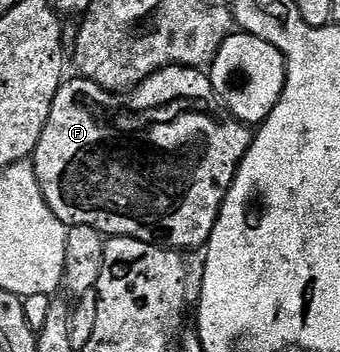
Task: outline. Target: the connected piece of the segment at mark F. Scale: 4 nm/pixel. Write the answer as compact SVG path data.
M168 65L166 69L160 69L155 71L152 75L147 78L146 81L142 81L140 85L134 85L132 89L128 90L124 94L125 97L120 101L118 94L116 92L105 89L101 85L95 84L93 81L88 81L86 77L80 75L74 76L74 81L69 81L70 79L62 80L59 91L55 95L55 99L51 103L51 115L47 115L47 127L43 127L43 131L39 135L39 143L35 147L33 156L31 158L33 163L33 170L35 175L39 179L39 187L43 191L45 196L45 202L51 207L51 211L57 218L62 221L66 227L71 225L86 225L87 227L95 227L101 233L105 234L106 238L111 237L130 237L136 241L142 241L143 243L151 243L152 245L160 245L162 249L167 249L170 251L186 251L185 249L197 249L200 250L202 247L208 245L209 236L211 231L215 227L215 223L219 219L219 211L223 207L225 202L225 197L229 193L229 188L233 186L233 180L237 174L237 169L241 165L241 160L247 155L247 151L251 147L255 133L252 128L248 125L244 125L239 119L235 119L231 114L225 110L225 106L220 97L218 97L215 87L211 83L208 72L202 71L200 68L194 67L192 65Z

